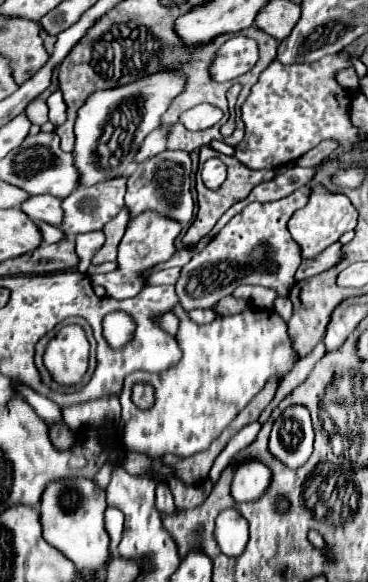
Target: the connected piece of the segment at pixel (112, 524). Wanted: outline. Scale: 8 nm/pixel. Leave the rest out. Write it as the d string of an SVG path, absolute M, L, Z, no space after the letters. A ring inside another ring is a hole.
M113 507L105 509L105 531L107 531L113 545L117 545L121 541L121 531L123 531L123 515L121 515L121 511L117 511Z

